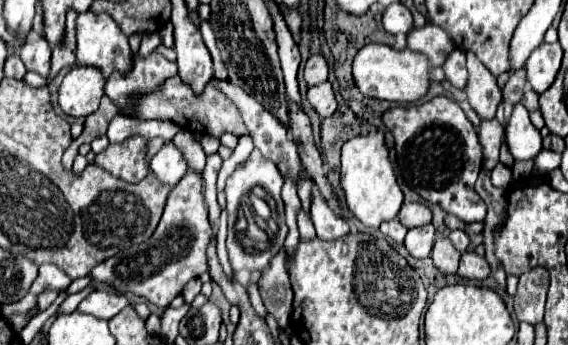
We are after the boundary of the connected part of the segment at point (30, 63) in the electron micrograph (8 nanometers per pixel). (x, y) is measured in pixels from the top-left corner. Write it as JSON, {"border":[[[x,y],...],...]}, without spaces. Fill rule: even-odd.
{"border":[[[33,36],[29,38],[19,52],[23,64],[27,70],[33,70],[37,74],[41,74],[43,78],[49,76],[49,68],[51,68],[51,46],[45,38],[41,36]]]}

